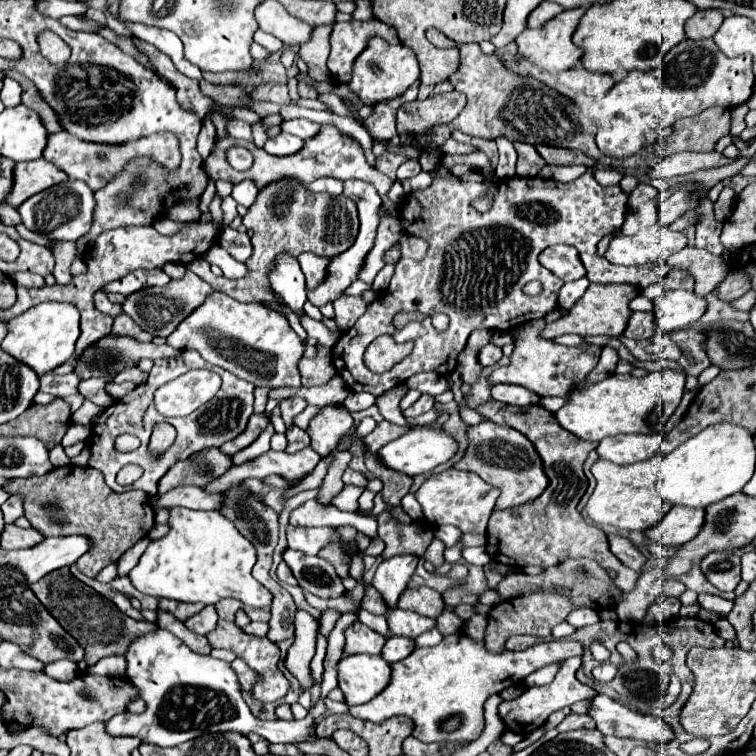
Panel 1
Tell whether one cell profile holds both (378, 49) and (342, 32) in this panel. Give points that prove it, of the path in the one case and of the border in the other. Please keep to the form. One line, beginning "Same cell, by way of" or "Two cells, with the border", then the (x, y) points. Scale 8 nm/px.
Two cells, with the border (348, 84), (352, 79), (355, 61), (359, 58), (359, 55), (363, 54), (363, 51), (367, 50), (372, 38), (381, 38), (390, 44), (400, 44)

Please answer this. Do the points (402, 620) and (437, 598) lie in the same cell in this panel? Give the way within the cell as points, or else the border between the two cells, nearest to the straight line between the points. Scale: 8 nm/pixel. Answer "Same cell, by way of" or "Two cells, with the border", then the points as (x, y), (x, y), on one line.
Two cells, with the border (397, 608), (419, 613), (419, 615), (423, 615), (423, 617), (428, 617), (436, 620)

